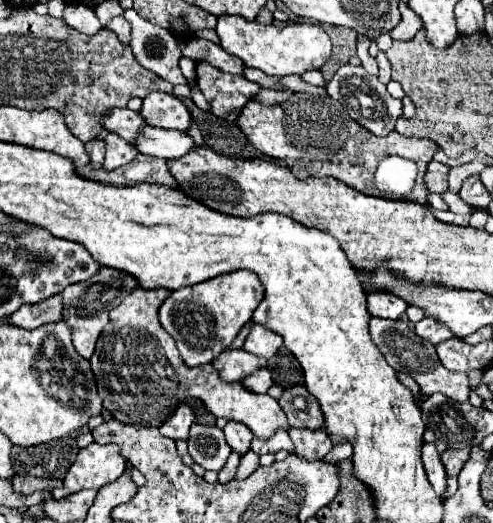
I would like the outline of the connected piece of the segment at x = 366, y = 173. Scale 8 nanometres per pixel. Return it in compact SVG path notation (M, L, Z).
M293 93L291 99L275 107L265 107L261 103L249 101L243 107L237 119L237 125L257 151L261 151L267 157L285 161L285 165L297 177L301 179L303 177L335 177L343 181L345 185L373 197L381 197L381 191L373 183L373 173L379 161L389 155L411 159L417 163L419 175L417 175L415 163L407 161L405 165L407 185L415 183L415 177L417 177L413 199L419 205L429 207L429 201L427 201L429 191L425 187L423 177L427 173L429 161L433 161L433 155L439 151L439 145L429 139L403 137L403 135L397 135L395 131L389 133L387 137L377 137L369 133L367 129L363 129L357 121L353 121L349 113L343 109L343 105L339 105L331 97L313 97L307 93Z

